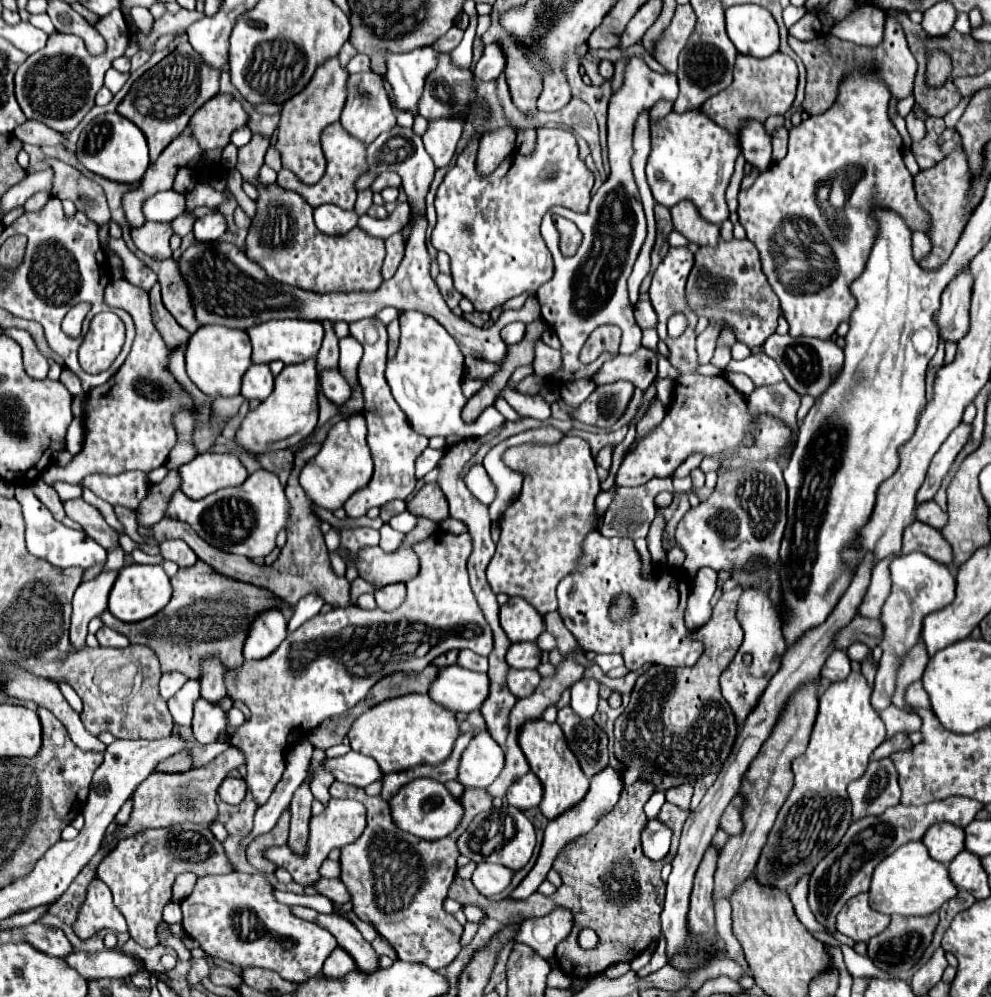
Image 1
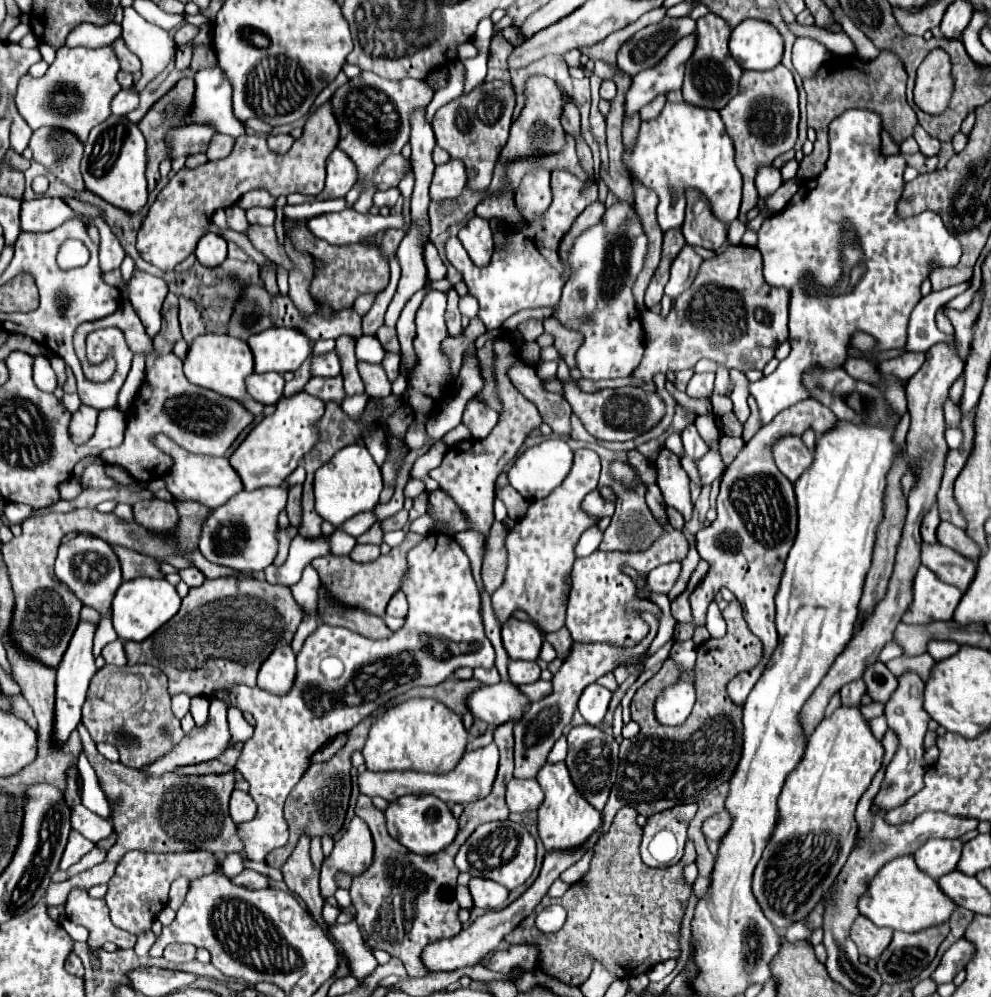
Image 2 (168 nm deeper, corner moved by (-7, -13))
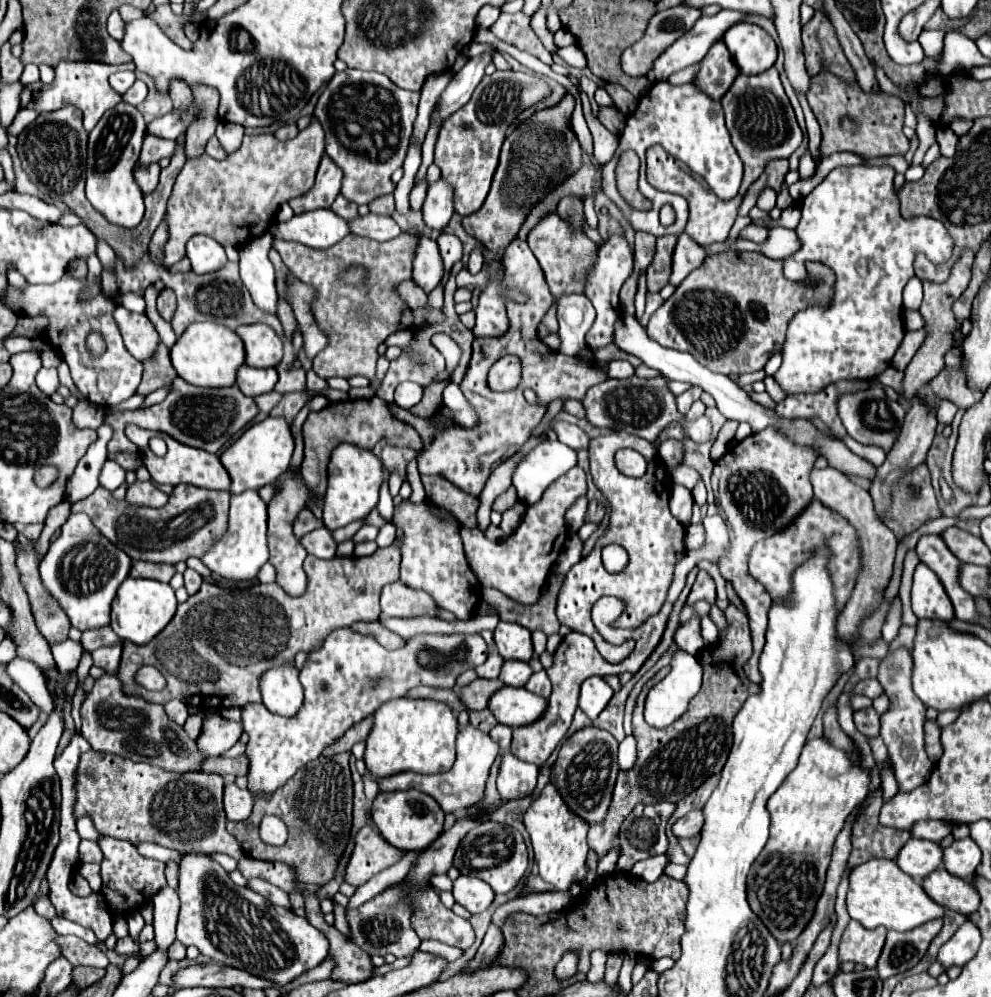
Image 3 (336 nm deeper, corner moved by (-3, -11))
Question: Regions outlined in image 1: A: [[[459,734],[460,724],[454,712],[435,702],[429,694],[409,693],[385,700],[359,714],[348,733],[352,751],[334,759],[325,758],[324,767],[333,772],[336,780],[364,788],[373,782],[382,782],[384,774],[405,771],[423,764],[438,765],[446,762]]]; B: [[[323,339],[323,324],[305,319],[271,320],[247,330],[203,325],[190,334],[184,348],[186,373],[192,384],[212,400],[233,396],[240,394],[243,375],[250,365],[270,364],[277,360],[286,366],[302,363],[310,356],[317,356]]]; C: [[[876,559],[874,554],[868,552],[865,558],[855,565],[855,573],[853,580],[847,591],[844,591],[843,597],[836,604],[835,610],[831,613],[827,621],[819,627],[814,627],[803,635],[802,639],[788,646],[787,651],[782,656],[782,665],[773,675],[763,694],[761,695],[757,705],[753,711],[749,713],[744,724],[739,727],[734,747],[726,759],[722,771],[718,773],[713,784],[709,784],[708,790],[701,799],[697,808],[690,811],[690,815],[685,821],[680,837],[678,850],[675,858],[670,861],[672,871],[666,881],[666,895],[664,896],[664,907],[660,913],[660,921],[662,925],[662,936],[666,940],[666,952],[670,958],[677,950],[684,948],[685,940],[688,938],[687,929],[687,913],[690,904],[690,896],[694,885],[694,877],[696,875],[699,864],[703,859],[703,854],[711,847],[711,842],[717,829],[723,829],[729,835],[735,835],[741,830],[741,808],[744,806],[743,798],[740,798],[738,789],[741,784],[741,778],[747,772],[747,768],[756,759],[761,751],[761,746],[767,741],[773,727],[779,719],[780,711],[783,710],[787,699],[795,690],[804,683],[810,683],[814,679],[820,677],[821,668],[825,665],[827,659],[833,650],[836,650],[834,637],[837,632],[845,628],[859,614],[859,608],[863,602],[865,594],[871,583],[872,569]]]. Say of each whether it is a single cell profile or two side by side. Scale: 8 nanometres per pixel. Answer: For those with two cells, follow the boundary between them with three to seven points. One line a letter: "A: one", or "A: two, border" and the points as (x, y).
A: two, border (352, 750), (370, 756), (384, 773)
B: two, border (246, 330), (245, 332), (251, 344), (250, 358), (252, 363)
C: two, border (738, 794), (722, 810), (718, 819), (718, 827)

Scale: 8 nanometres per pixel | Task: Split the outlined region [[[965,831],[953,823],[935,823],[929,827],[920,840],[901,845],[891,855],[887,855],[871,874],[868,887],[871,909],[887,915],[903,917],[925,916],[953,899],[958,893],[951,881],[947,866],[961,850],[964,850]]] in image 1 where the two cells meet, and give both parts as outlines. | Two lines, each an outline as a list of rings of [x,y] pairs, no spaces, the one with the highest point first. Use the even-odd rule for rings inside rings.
[[[935,823],[920,839],[931,859],[948,866],[961,850],[964,850],[965,831],[953,823]]]
[[[921,840],[909,841],[887,855],[872,871],[868,887],[871,909],[903,917],[936,913],[943,903],[953,899],[957,893],[958,889],[948,875],[947,866],[931,859]]]

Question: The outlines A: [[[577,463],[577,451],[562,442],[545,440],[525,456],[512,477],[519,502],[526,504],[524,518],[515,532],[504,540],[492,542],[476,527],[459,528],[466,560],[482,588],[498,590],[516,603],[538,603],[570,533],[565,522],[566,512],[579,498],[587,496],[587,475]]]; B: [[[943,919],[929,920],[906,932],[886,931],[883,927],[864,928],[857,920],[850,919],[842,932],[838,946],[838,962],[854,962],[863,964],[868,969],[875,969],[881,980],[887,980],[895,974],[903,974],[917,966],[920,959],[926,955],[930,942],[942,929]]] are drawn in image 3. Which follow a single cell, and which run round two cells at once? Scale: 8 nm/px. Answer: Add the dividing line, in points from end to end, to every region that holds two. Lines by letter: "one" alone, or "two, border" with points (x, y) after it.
A: two, border (576, 465), (560, 475), (543, 492), (537, 502), (526, 507)
B: two, border (887, 931), (881, 950), (875, 968)

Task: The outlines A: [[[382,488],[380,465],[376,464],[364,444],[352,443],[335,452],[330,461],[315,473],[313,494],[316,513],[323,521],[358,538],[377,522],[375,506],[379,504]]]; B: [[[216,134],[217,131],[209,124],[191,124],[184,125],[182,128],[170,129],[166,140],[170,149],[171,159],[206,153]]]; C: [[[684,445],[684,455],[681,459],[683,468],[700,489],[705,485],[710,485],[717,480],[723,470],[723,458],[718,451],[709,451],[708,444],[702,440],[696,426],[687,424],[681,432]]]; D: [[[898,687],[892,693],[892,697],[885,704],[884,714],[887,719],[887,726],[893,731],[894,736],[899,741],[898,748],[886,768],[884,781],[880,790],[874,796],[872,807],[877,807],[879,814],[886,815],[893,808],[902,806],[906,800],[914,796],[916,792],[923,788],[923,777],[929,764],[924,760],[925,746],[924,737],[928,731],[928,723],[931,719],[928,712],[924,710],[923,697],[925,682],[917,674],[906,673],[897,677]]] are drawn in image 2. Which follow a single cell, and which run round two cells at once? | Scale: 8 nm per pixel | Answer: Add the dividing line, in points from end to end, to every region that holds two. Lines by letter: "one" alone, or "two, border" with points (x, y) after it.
A: two, border (374, 509), (352, 515), (338, 527)
B: one
C: two, border (708, 451), (696, 462), (700, 479), (705, 484)
D: one

